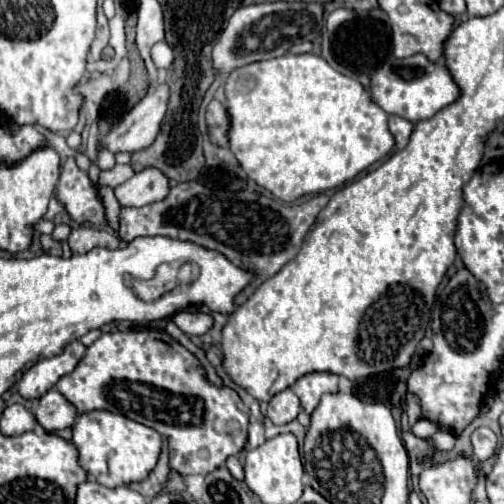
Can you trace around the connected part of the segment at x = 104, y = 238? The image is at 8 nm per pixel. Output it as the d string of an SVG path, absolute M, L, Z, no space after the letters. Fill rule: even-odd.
M77 227L71 231L67 239L73 253L87 253L95 247L105 249L117 249L121 245L119 237L113 231L107 229L89 229L89 227Z

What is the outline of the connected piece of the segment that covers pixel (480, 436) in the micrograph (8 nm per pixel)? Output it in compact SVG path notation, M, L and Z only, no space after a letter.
M479 427L479 429L475 429L475 431L471 433L473 457L479 459L479 461L487 461L487 459L495 453L497 443L499 443L497 435L495 435L491 429L487 429L487 427Z

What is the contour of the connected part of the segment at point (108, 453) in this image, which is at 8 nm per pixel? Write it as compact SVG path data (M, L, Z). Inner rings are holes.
M111 411L81 413L73 423L73 443L79 451L79 465L105 487L143 481L161 453L161 435L155 429Z

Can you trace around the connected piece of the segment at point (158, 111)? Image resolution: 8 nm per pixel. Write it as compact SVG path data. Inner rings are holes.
M161 83L149 91L125 117L117 123L105 137L99 139L101 147L107 147L111 153L135 153L149 147L167 113L169 105L169 85Z

